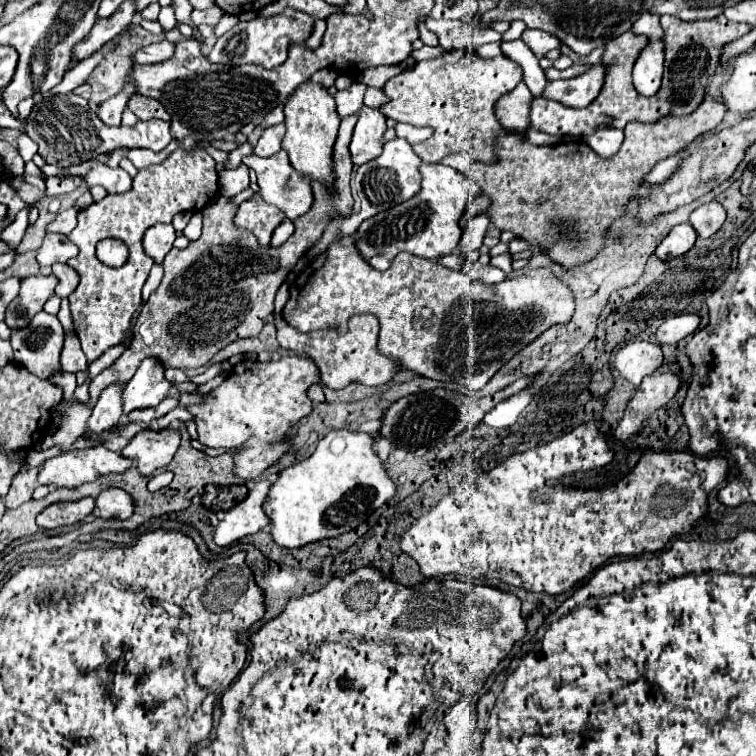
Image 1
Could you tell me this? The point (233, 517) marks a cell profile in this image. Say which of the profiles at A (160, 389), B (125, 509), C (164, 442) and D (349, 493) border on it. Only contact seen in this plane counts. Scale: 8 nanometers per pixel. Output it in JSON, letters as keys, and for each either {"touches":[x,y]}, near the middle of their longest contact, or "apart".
{"A":"apart","B":"apart","C":"apart","D":{"touches":[263,509]}}

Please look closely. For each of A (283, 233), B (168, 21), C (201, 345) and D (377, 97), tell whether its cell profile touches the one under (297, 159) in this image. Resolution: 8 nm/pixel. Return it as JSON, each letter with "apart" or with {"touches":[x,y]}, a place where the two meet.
{"A":"apart","B":"apart","C":{"touches":[333,163]},"D":"apart"}

